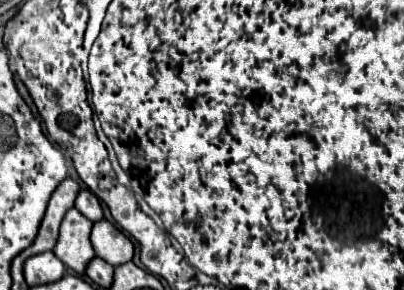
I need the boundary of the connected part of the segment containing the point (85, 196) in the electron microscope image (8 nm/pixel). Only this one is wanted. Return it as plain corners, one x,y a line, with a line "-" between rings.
81,188
79,190
77,200
75,200
75,208
83,216
87,216
91,222
97,222
97,220
103,218
103,210
101,210
101,204
99,204
97,196
91,190
87,190
87,188

